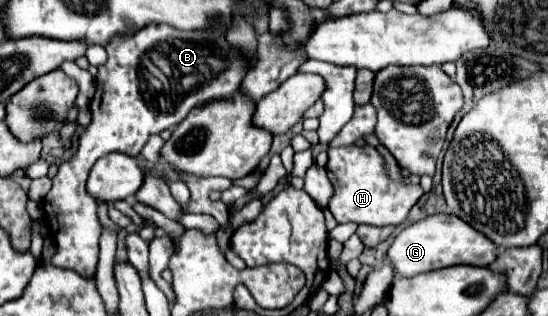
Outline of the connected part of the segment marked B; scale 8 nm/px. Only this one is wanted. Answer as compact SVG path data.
M165 23L159 25L147 25L145 29L137 31L131 37L115 37L107 45L107 63L99 65L97 73L97 91L89 105L91 109L91 123L87 125L87 131L79 135L77 141L77 153L63 165L59 165L57 175L53 177L53 187L43 199L43 211L49 221L49 231L53 233L57 241L57 253L51 259L53 265L73 269L85 277L95 275L97 269L97 257L99 257L99 237L101 237L101 223L97 217L97 199L93 195L85 193L85 183L91 167L99 157L103 157L109 151L129 151L129 155L139 155L143 145L147 143L149 135L161 133L163 129L171 129L179 125L187 113L203 103L217 101L217 99L231 99L235 91L239 89L247 67L245 59L227 45L223 33L219 33L215 27L207 31L179 31L175 27L169 27Z

